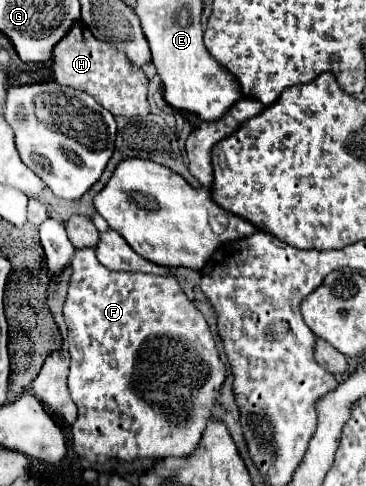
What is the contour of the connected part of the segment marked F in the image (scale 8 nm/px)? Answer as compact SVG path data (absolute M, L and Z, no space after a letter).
M83 248L77 250L71 262L73 274L69 280L69 292L67 292L67 300L63 306L63 316L67 320L67 344L69 344L69 354L71 354L71 370L69 370L69 378L67 378L67 386L71 392L73 402L79 408L79 418L73 424L71 432L73 432L73 450L77 452L77 456L89 460L89 462L105 462L109 458L119 458L119 460L127 460L133 462L135 458L181 458L181 456L189 456L201 436L203 430L211 418L211 410L215 406L215 398L225 382L225 366L223 360L219 358L219 350L215 346L213 334L203 318L203 314L193 306L193 302L185 296L183 288L179 286L179 282L173 276L149 276L149 274L141 274L141 272L113 272L105 266L99 264L95 250L93 248Z

